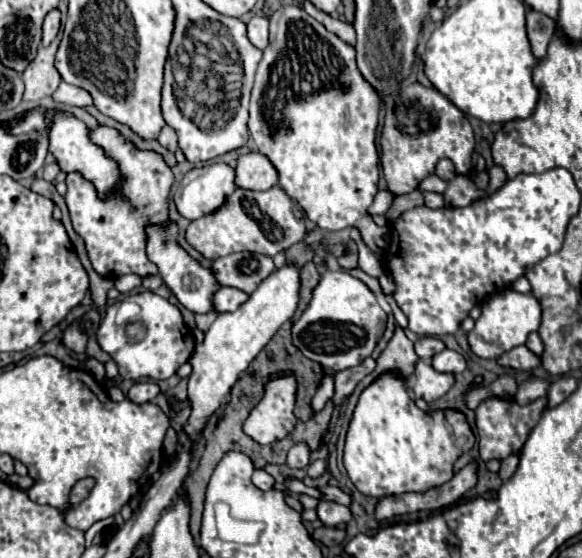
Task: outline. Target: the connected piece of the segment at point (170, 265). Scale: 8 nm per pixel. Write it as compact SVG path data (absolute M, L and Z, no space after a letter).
M168 220L164 224L148 224L146 226L146 254L148 260L158 266L158 274L164 280L164 284L172 290L172 294L180 300L182 306L186 306L194 314L208 314L214 310L214 294L222 288L218 280L214 278L212 268L202 266L198 260L194 260L180 244L178 244L178 226Z

